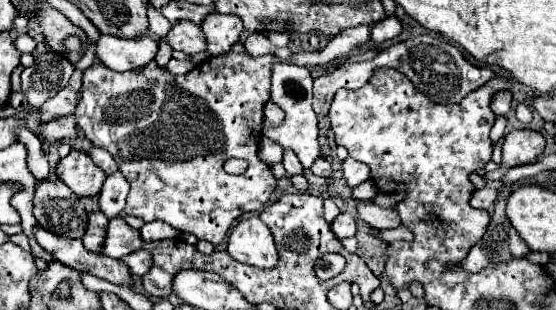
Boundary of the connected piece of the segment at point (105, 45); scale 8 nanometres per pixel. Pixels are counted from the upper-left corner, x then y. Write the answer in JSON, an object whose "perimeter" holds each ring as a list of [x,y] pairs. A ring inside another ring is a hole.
{"perimeter":[[[100,36],[96,42],[96,58],[116,72],[126,72],[142,68],[154,60],[158,42],[154,38],[142,36],[138,40],[124,40],[116,36]]]}

